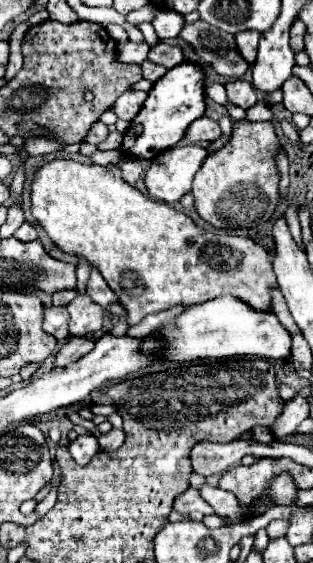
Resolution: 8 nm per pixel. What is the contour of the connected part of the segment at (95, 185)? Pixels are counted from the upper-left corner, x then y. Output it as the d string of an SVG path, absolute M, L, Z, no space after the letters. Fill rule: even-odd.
M50 160L34 172L30 210L36 222L46 230L50 240L64 252L86 256L96 266L108 286L116 292L126 308L126 322L138 324L146 314L166 310L174 304L200 304L220 294L232 294L248 302L256 310L270 310L268 290L276 286L272 256L252 238L234 234L210 234L198 228L190 216L174 210L166 202L148 200L136 186L122 178L122 170L114 164L82 164L74 160Z

